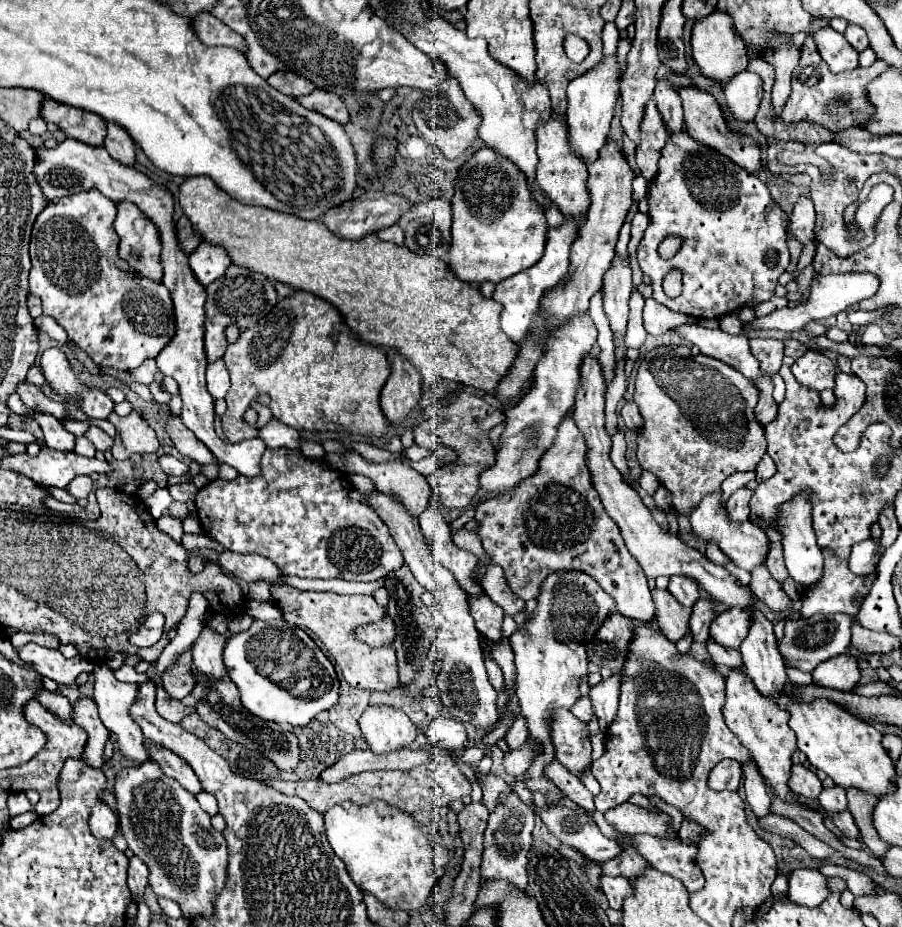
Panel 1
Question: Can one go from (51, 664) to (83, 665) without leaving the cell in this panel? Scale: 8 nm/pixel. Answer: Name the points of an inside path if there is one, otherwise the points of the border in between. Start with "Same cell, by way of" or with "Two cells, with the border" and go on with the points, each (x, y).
Same cell, by way of (59, 670)

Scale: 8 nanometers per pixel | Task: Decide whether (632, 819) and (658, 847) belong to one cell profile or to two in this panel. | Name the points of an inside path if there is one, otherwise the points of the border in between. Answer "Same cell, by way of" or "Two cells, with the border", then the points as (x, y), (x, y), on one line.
Two cells, with the border (603, 813), (608, 824), (611, 824), (619, 833), (631, 835), (651, 834), (658, 838), (677, 839)

